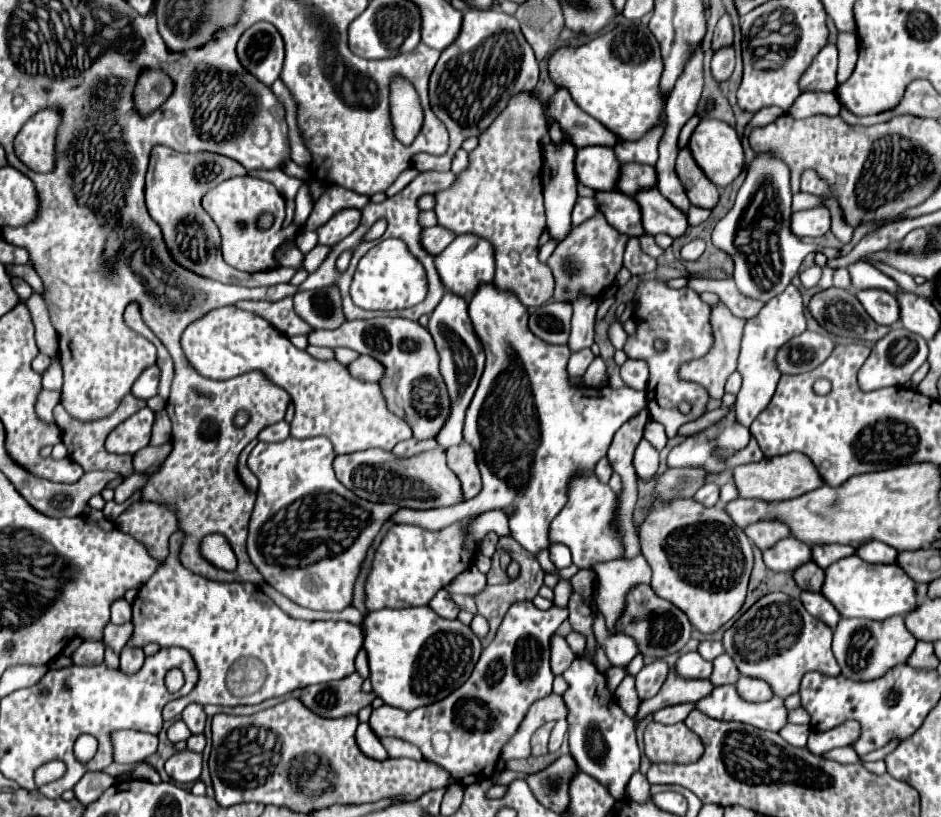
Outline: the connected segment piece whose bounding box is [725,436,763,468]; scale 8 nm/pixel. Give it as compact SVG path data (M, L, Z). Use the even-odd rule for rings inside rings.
M751 436L751 442L749 442L749 444L747 444L743 450L739 450L739 452L733 452L731 456L727 456L725 464L727 464L727 468L735 468L735 466L739 466L739 464L759 462L761 458L763 458L763 452L761 452L761 448L757 446L755 438Z

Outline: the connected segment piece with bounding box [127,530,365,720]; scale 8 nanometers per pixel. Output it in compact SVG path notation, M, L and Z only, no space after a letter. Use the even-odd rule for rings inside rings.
M177 530L169 538L169 556L159 568L157 576L151 578L137 594L133 602L133 634L127 642L129 648L143 648L149 642L155 642L159 646L181 646L191 652L197 668L199 668L199 684L191 694L187 694L181 700L173 700L165 706L163 718L173 720L179 716L189 704L219 704L219 706L237 706L237 704L257 704L267 698L289 694L297 688L305 688L309 684L321 684L331 680L341 680L355 672L355 656L363 648L363 628L351 624L351 622L307 622L307 620L295 620L289 614L285 614L263 590L249 582L213 582L199 574L189 572L179 560L183 546L183 532ZM241 656L255 656L267 666L267 680L263 688L251 696L235 698L225 688L225 674L229 666L241 658Z

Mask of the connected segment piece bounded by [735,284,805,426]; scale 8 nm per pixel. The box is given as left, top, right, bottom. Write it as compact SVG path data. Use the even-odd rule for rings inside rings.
M789 284L781 294L771 298L757 316L749 318L743 328L743 342L739 354L739 374L743 374L743 386L737 394L735 402L735 416L739 424L751 426L751 422L763 412L777 388L781 372L775 366L775 352L793 336L799 336L805 330L805 316L803 316L803 298L795 284Z

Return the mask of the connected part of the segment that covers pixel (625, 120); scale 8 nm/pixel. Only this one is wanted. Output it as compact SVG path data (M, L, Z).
M617 24L575 50L557 50L549 60L549 74L557 86L563 86L571 92L573 100L583 112L599 120L621 140L639 140L661 122L661 114L665 108L665 96L659 88L663 74L663 58L657 38L649 32L645 24Z

